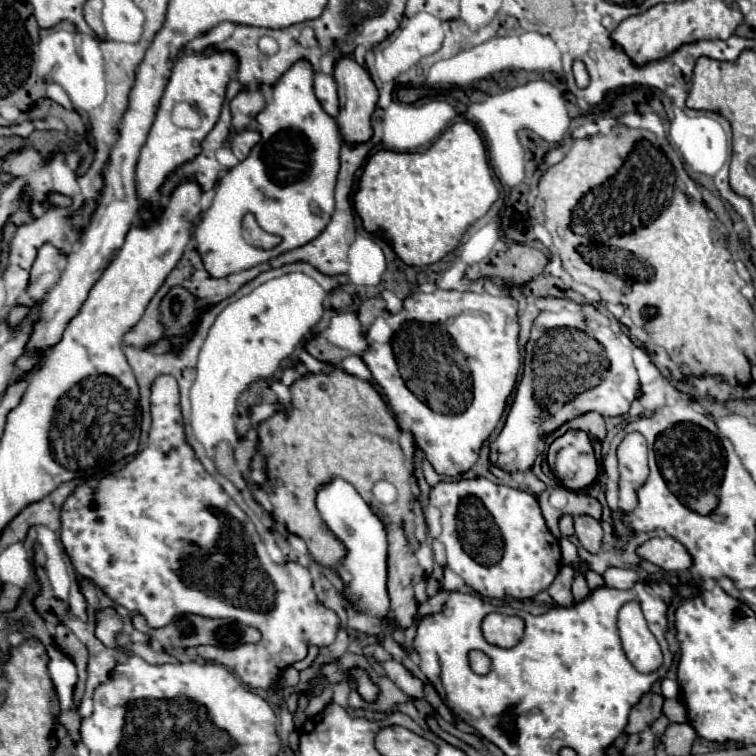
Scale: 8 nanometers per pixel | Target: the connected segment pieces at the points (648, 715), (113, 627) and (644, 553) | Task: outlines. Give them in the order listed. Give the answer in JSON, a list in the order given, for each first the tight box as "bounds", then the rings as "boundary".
[{"bounds":[625,693,663,733],"boundary":[[[645,693],[641,701],[633,707],[629,715],[629,723],[625,727],[625,733],[641,733],[645,731],[653,721],[657,721],[663,715],[663,695],[657,693]]]},{"bounds":[95,607,123,649],"boundary":[[[107,607],[107,609],[95,611],[95,621],[97,621],[97,625],[95,625],[95,635],[97,635],[97,639],[99,639],[107,649],[117,649],[117,647],[119,647],[119,645],[117,645],[117,633],[119,633],[121,627],[123,627],[121,615],[119,615],[115,609]]]},{"bounds":[637,537,693,571],"boundary":[[[653,537],[637,549],[641,559],[659,565],[665,571],[689,571],[693,557],[673,537]]]}]

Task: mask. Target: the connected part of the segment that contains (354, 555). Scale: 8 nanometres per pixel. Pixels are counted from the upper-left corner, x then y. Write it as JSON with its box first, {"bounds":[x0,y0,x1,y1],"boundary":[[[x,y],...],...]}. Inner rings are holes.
{"bounds":[317,477,395,633],"boundary":[[[335,477],[333,481],[323,483],[317,489],[317,509],[323,521],[331,527],[337,539],[345,545],[347,555],[341,565],[345,573],[351,575],[351,581],[345,583],[343,595],[351,603],[351,607],[359,613],[367,613],[377,617],[387,633],[395,633],[395,623],[389,619],[389,593],[387,593],[387,531],[381,519],[373,513],[373,509],[361,499],[357,489],[345,479]],[[347,525],[353,529],[349,535]]]}

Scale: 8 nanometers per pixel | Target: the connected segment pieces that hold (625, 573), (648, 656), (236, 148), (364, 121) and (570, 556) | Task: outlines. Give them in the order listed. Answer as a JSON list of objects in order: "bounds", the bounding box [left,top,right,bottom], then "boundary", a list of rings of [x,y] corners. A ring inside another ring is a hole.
[{"bounds":[605,569,639,590],"boundary":[[[607,569],[605,575],[605,585],[615,589],[627,590],[631,589],[633,585],[639,580],[639,573],[635,569]]]},{"bounds":[619,601,663,673],"boundary":[[[633,601],[625,603],[619,611],[619,635],[623,643],[623,651],[629,661],[641,673],[653,673],[661,667],[663,655],[657,639],[649,631],[641,607]]]},{"bounds":[231,129,261,161],"boundary":[[[241,129],[241,131],[237,131],[237,133],[233,135],[233,139],[231,139],[231,151],[235,153],[235,157],[237,157],[239,161],[243,161],[243,159],[249,155],[251,147],[253,147],[259,139],[261,139],[261,137],[259,137],[257,131]]]},{"bounds":[333,55,379,143],"boundary":[[[341,55],[335,63],[335,71],[333,71],[333,77],[337,81],[337,87],[339,87],[339,103],[341,103],[341,113],[337,117],[337,123],[341,125],[341,135],[345,141],[349,143],[361,143],[361,141],[367,141],[371,139],[373,135],[373,129],[371,129],[371,115],[375,111],[375,105],[377,105],[377,99],[379,99],[379,93],[377,93],[377,87],[367,71],[365,65],[359,65],[353,57],[349,55]]]},{"bounds":[559,537,577,565],"boundary":[[[561,537],[559,539],[561,543],[561,555],[563,555],[563,563],[567,565],[573,565],[573,559],[577,559],[577,547],[567,539],[567,537]]]}]

